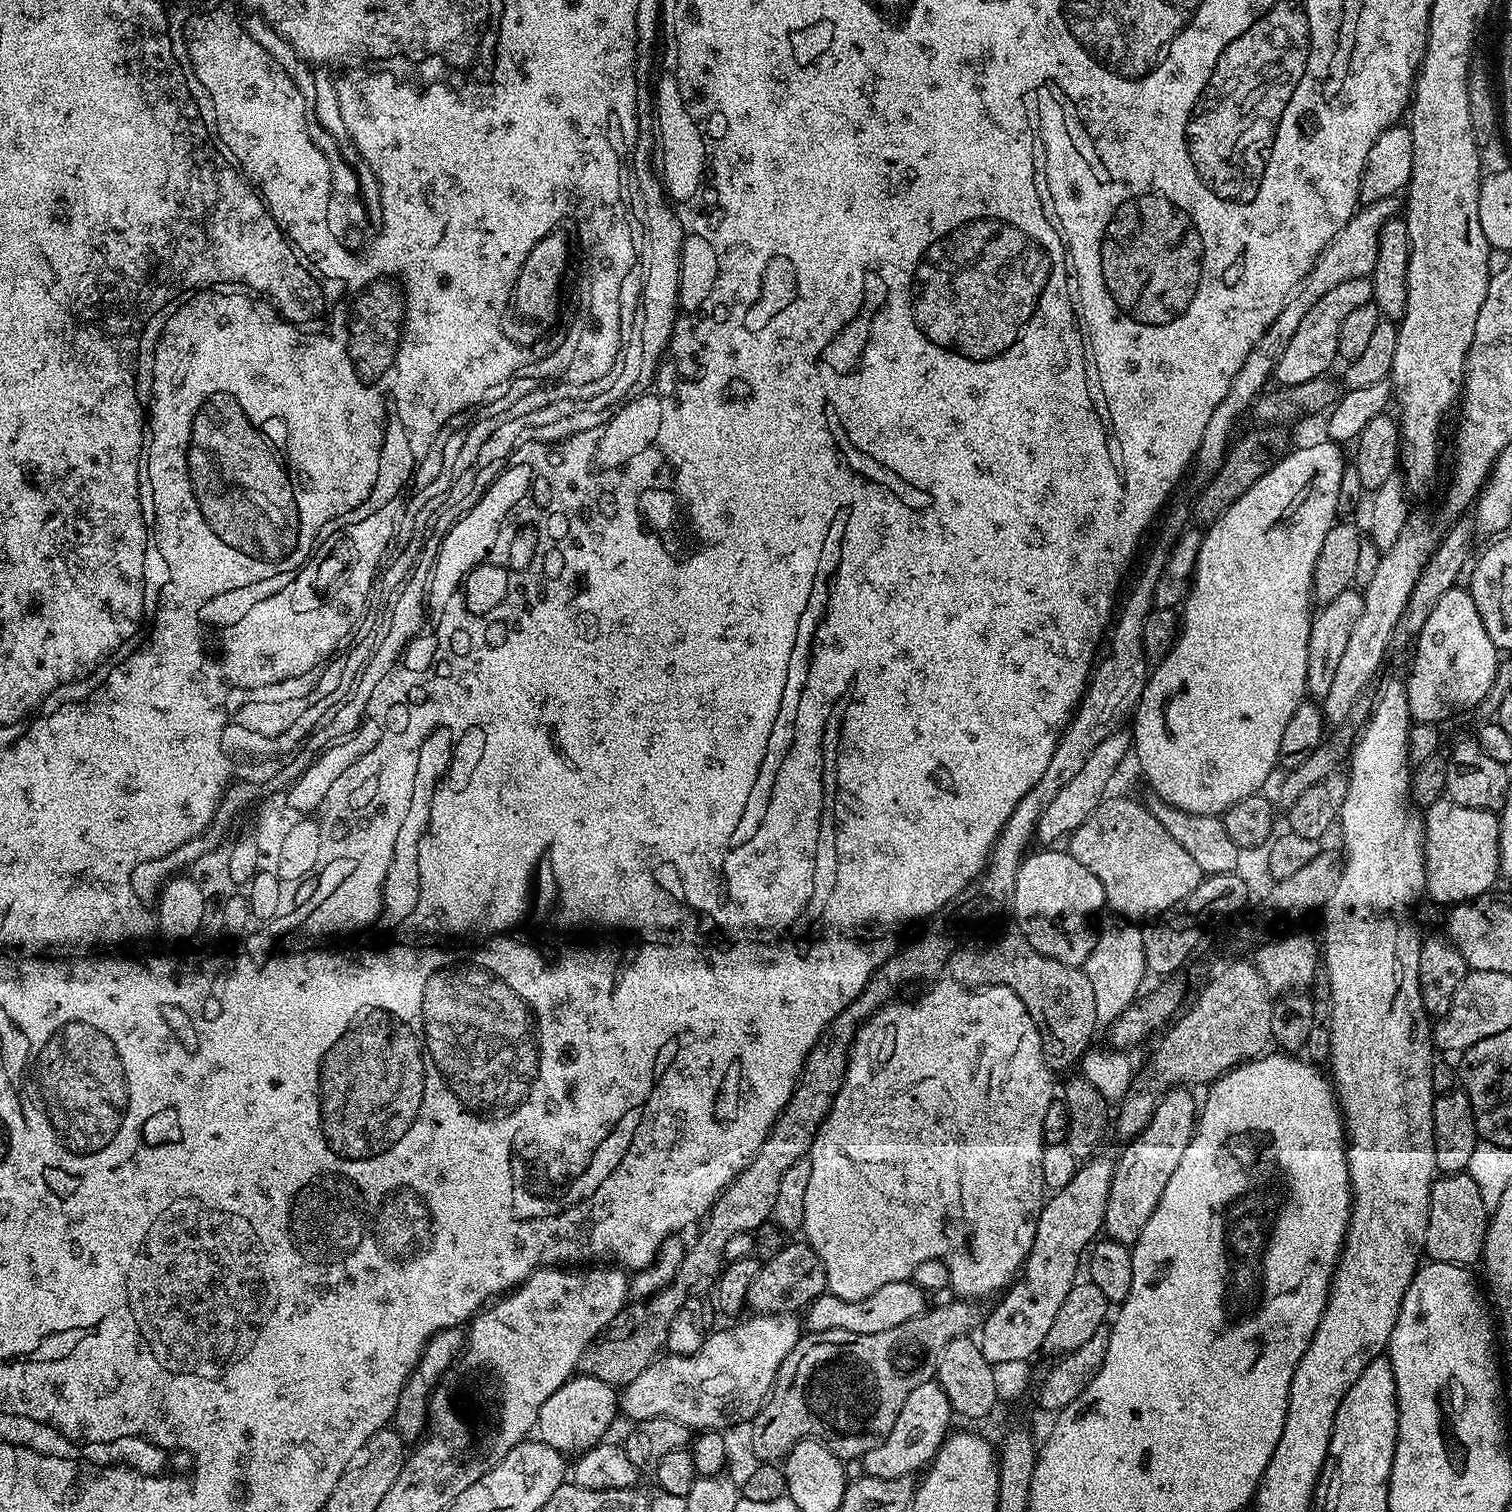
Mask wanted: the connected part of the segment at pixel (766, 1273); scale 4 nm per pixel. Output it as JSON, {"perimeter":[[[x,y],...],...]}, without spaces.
{"perimeter":[[[806,1242],[800,1244],[785,1243],[784,1249],[774,1258],[761,1263],[754,1282],[750,1282],[750,1294],[748,1295],[747,1307],[753,1313],[765,1312],[791,1313],[796,1307],[807,1305],[817,1296],[825,1295],[828,1279],[818,1258],[818,1254]]]}

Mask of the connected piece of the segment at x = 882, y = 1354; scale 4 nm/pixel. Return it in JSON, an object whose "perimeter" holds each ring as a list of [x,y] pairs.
{"perimeter":[[[963,1299],[953,1301],[953,1304],[944,1304],[941,1308],[925,1310],[902,1322],[902,1326],[894,1326],[894,1330],[882,1330],[878,1334],[859,1336],[850,1330],[830,1330],[817,1332],[811,1338],[801,1338],[794,1350],[786,1354],[768,1399],[750,1421],[752,1448],[761,1456],[759,1459],[764,1462],[779,1461],[798,1441],[806,1439],[828,1445],[828,1449],[845,1462],[851,1461],[851,1456],[860,1458],[874,1450],[874,1446],[881,1444],[894,1426],[898,1410],[902,1410],[902,1402],[910,1398],[910,1390],[933,1375],[940,1351],[952,1340],[968,1336],[971,1328],[976,1330],[981,1327],[982,1312],[967,1308]]]}

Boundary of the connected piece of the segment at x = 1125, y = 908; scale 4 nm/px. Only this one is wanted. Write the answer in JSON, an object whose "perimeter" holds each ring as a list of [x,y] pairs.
{"perimeter":[[[1114,796],[1105,798],[1096,807],[1094,814],[1090,814],[1090,818],[1086,818],[1086,822],[1082,822],[1082,826],[1078,826],[1067,837],[1066,851],[1075,860],[1082,862],[1082,866],[1086,866],[1086,870],[1090,870],[1090,874],[1094,874],[1098,882],[1102,882],[1109,909],[1112,907],[1124,916],[1163,917],[1177,906],[1183,905],[1188,895],[1200,885],[1202,873],[1198,862],[1194,862],[1194,858],[1190,858],[1190,854],[1186,854],[1186,850],[1182,850],[1182,846],[1174,842],[1174,838],[1170,838],[1147,803],[1139,804],[1124,796]]]}

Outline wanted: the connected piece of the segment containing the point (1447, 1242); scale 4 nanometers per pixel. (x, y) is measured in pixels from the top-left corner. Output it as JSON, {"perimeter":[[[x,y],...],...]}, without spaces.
{"perimeter":[[[1467,1171],[1453,1172],[1433,1179],[1428,1203],[1428,1221],[1423,1251],[1427,1259],[1438,1263],[1472,1266],[1484,1254],[1490,1208],[1482,1202],[1482,1190]]]}

